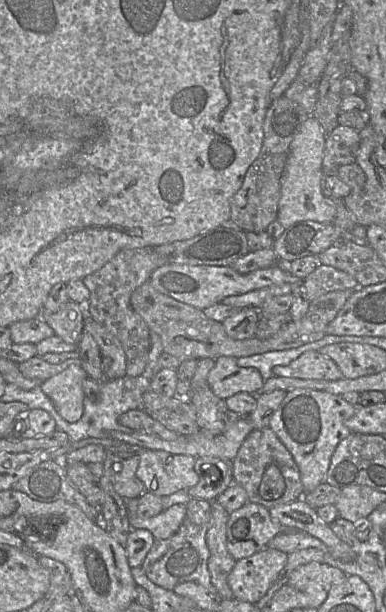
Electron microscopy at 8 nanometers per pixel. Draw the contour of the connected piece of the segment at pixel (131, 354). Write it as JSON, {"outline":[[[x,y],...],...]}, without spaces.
{"outline":[[[154,247],[125,249],[102,268],[82,279],[90,292],[90,298],[85,304],[87,317],[91,317],[119,339],[126,354],[126,374],[129,376],[148,374],[147,358],[150,350],[149,328],[133,310],[130,298],[135,289],[149,280],[154,270],[165,264],[168,264],[167,260],[160,257]]]}

